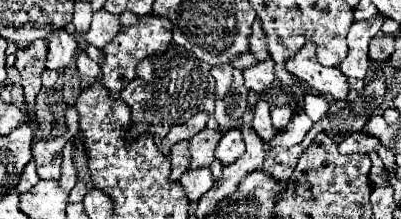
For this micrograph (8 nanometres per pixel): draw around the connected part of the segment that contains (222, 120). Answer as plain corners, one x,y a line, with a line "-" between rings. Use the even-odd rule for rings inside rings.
216,98
215,100
214,118
218,121
219,128
222,131
242,127
242,119
232,119
222,99

